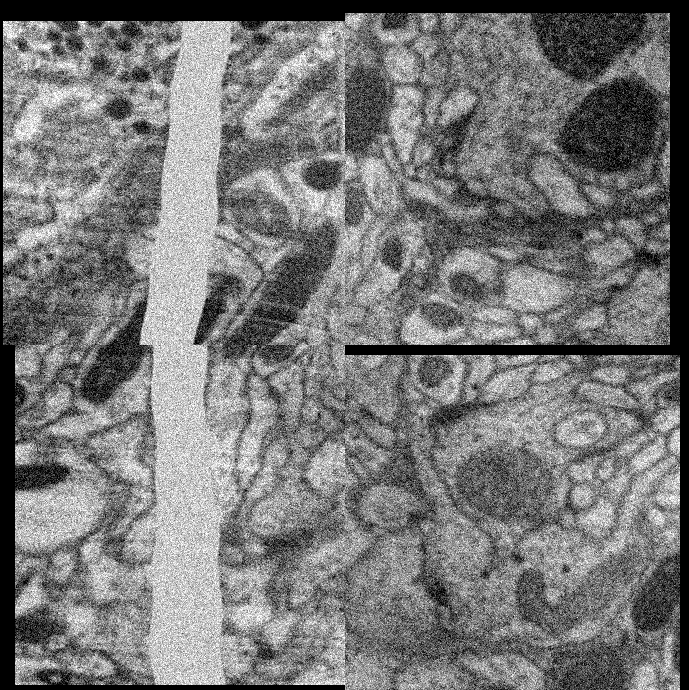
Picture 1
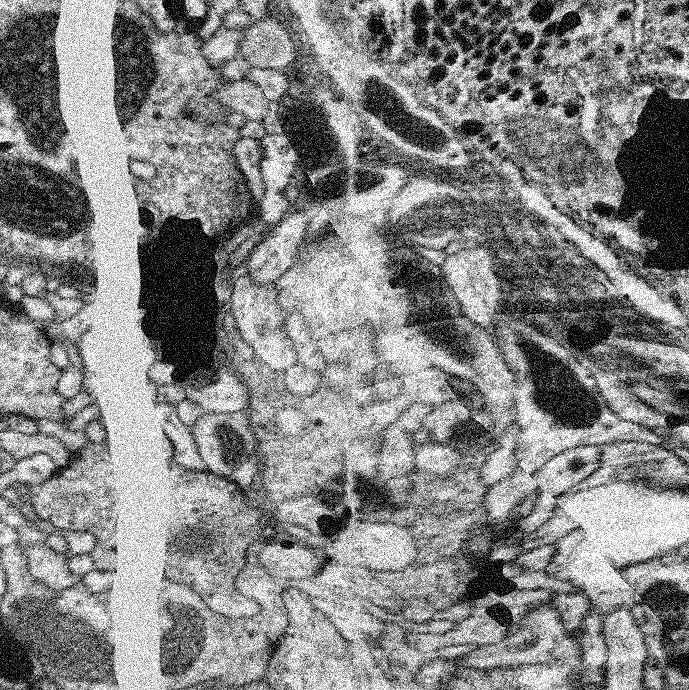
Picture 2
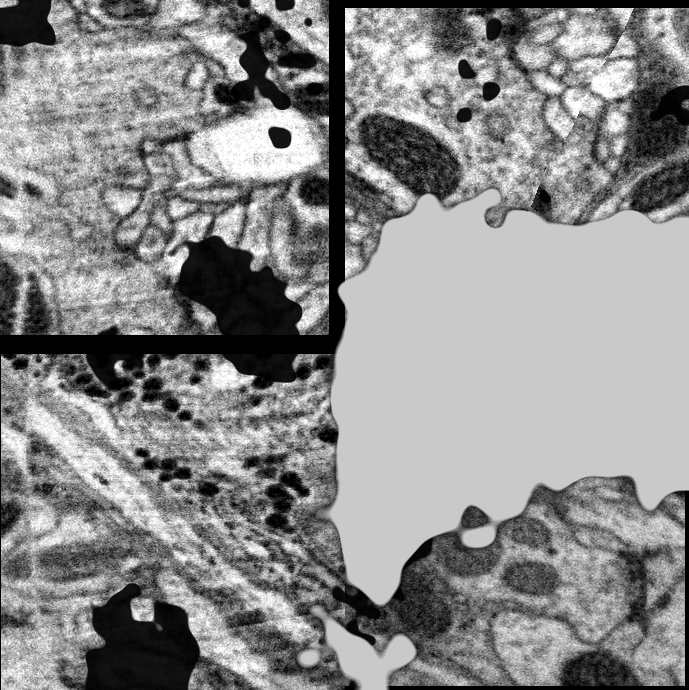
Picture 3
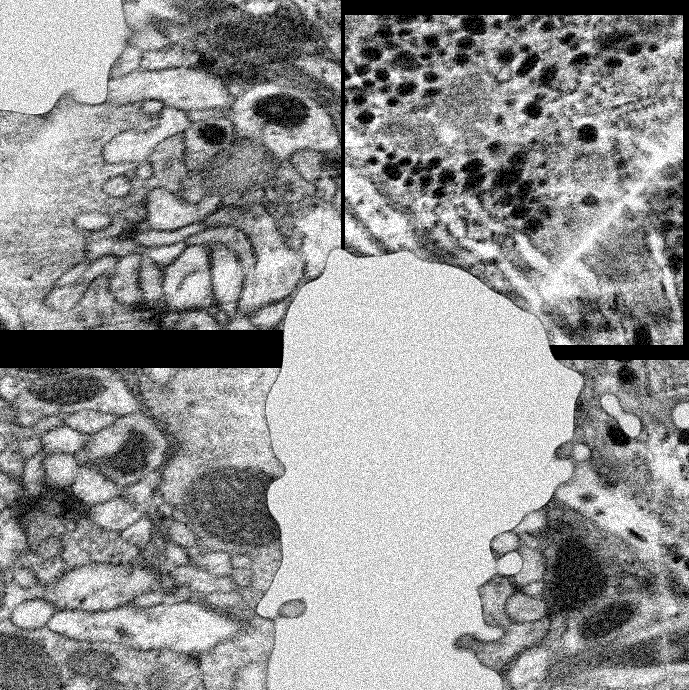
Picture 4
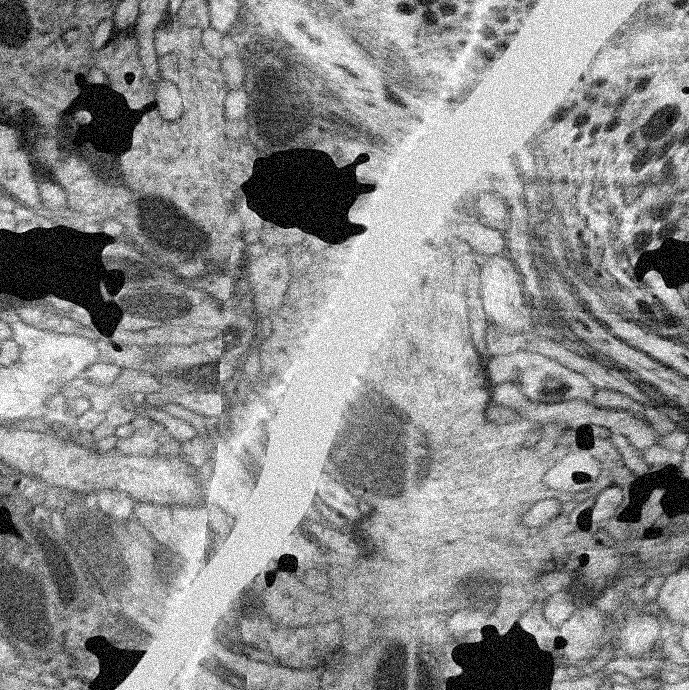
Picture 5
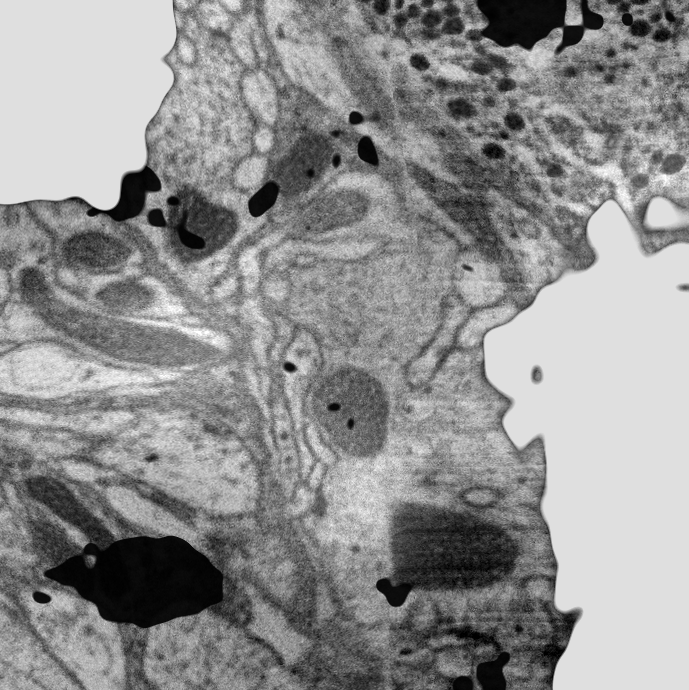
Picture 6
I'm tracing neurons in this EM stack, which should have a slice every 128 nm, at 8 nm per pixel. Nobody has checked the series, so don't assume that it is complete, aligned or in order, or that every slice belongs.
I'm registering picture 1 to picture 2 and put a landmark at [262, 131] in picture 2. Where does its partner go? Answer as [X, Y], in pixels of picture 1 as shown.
[431, 76]

